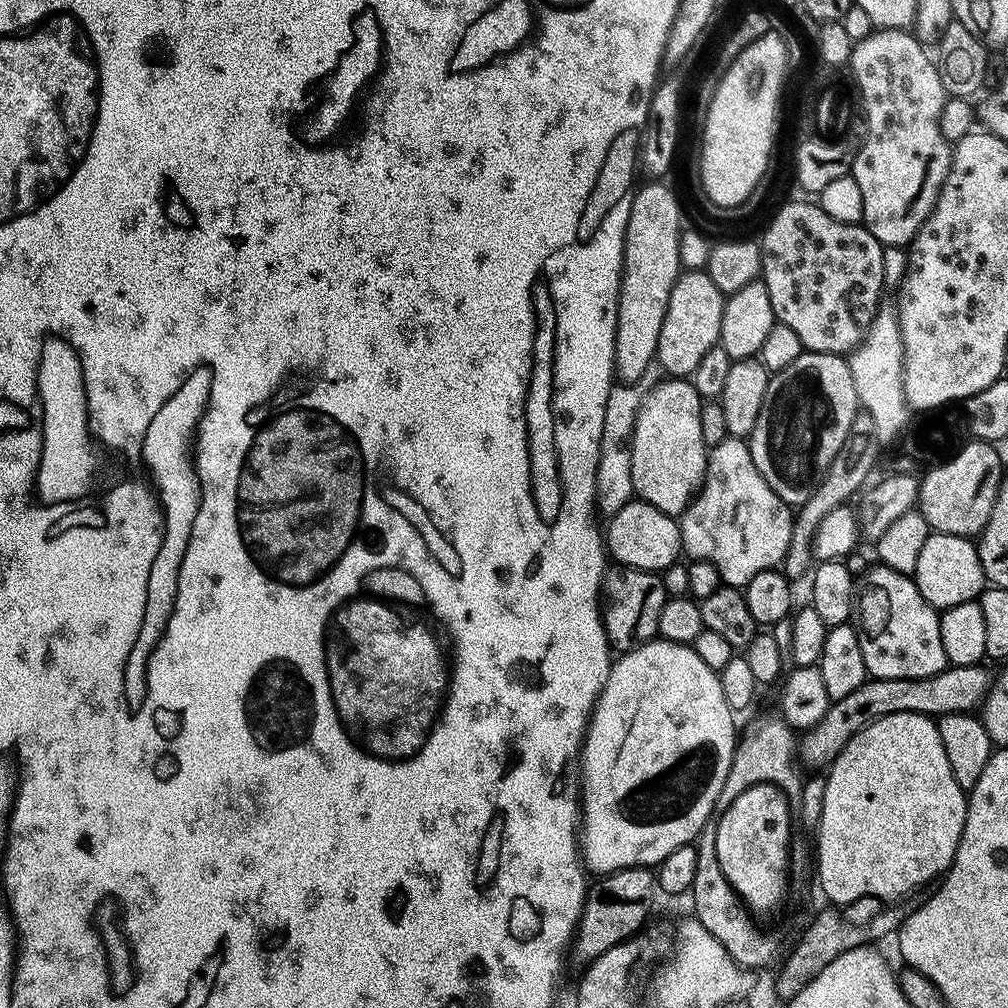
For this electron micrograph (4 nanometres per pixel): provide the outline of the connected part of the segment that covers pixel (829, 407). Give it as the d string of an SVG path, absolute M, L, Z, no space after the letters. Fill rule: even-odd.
M805 351L794 358L790 366L769 375L766 398L762 398L762 410L758 410L758 422L754 422L748 449L754 466L758 466L758 474L766 478L774 494L778 494L785 504L805 504L810 494L818 490L826 470L830 470L830 462L834 462L838 450L842 450L842 442L846 442L850 426L861 408L858 390L854 390L854 374L850 374L850 366L844 356Z

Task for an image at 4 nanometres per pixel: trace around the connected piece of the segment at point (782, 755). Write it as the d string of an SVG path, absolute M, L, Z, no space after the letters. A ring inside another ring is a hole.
M773 714L773 716L764 716L761 720L756 720L748 729L743 729L742 735L739 737L738 743L736 745L736 756L742 758L742 756L756 756L752 761L749 762L748 768L743 768L740 762L733 763L731 775L725 780L725 785L722 786L721 794L716 800L716 808L723 810L725 809L733 799L744 788L748 785L756 784L756 778L758 776L768 776L768 768L772 768L772 764L776 764L776 776L780 776L780 788L783 789L784 794L788 797L789 801L796 802L800 799L800 790L802 785L802 776L792 769L792 760L794 764L794 757L798 752L798 736L797 733L791 728L787 722L785 722L784 717L779 714Z

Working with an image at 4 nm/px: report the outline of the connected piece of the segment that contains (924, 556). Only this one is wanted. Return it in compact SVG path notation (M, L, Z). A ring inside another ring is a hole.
M932 532L926 538L926 546L922 546L914 579L922 598L937 610L976 600L986 587L979 547L966 536Z

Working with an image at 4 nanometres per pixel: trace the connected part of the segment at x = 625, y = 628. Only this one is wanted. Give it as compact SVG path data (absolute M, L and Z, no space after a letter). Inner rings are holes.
M623 566L609 567L600 586L600 619L604 622L609 645L623 654L657 639L658 618L668 599L663 579L657 573Z

